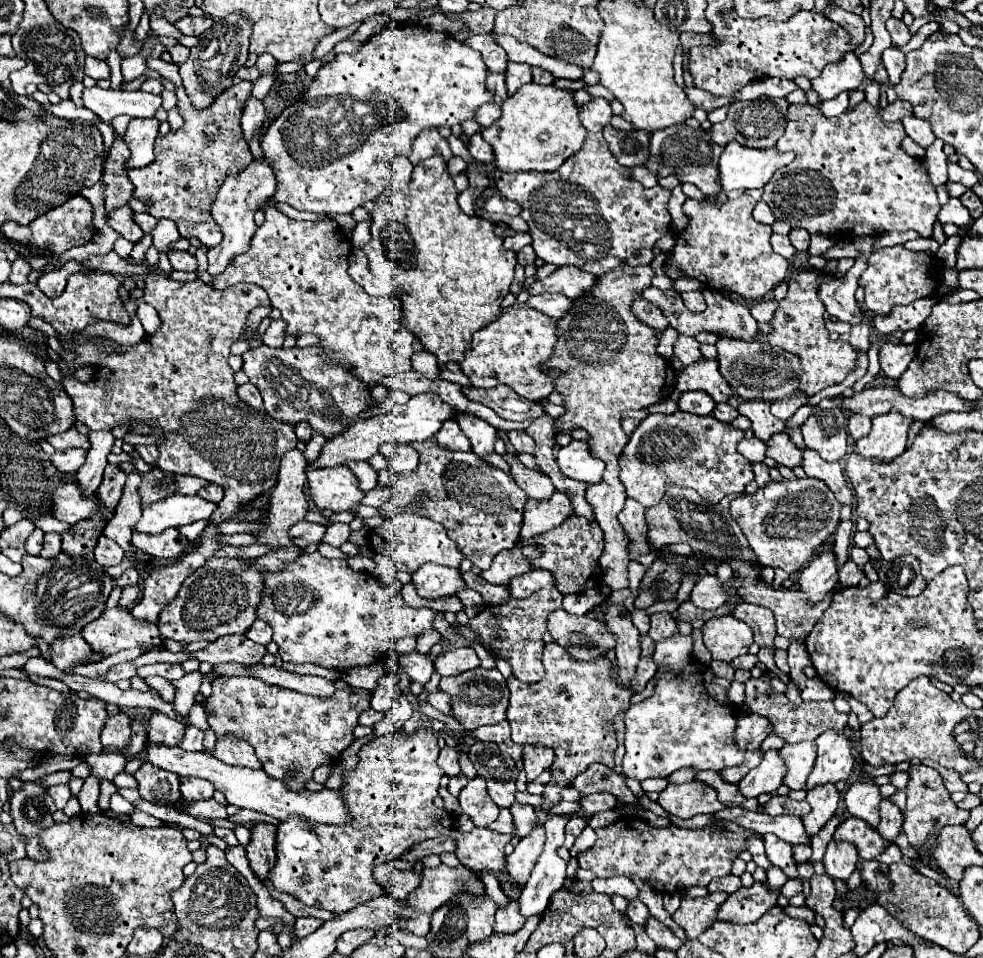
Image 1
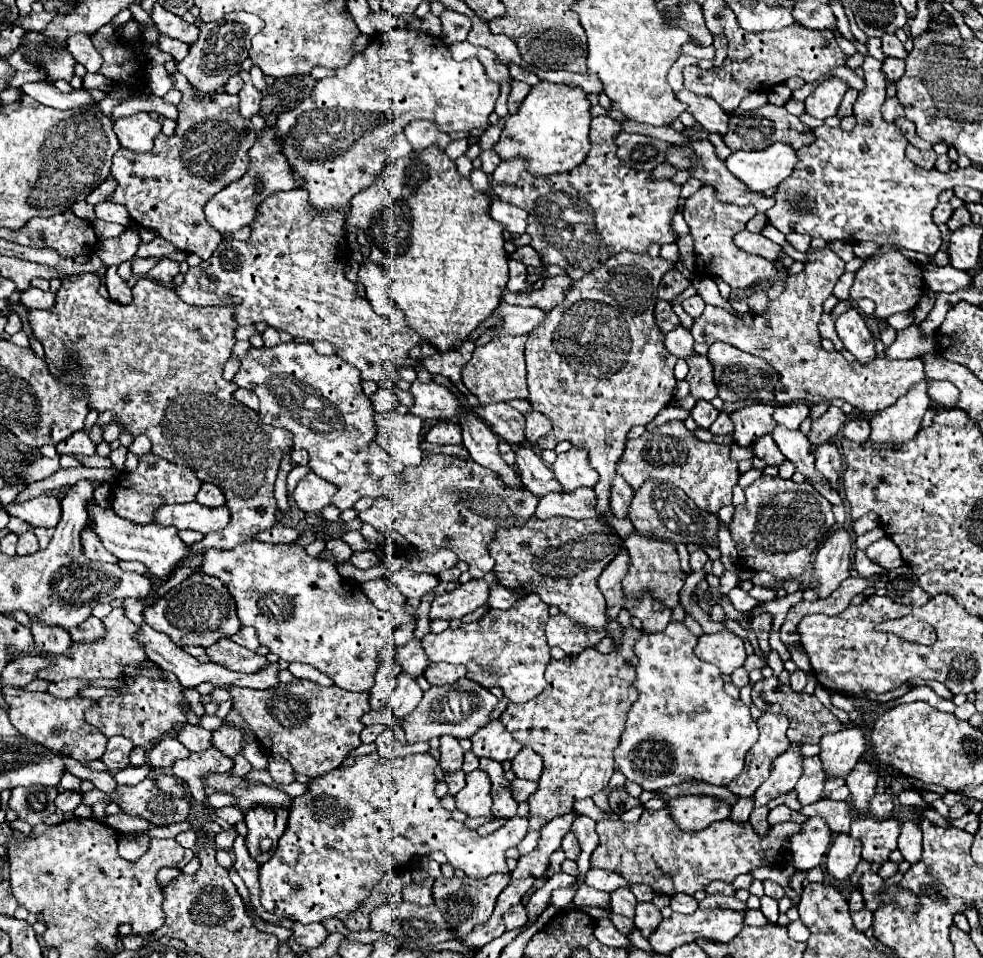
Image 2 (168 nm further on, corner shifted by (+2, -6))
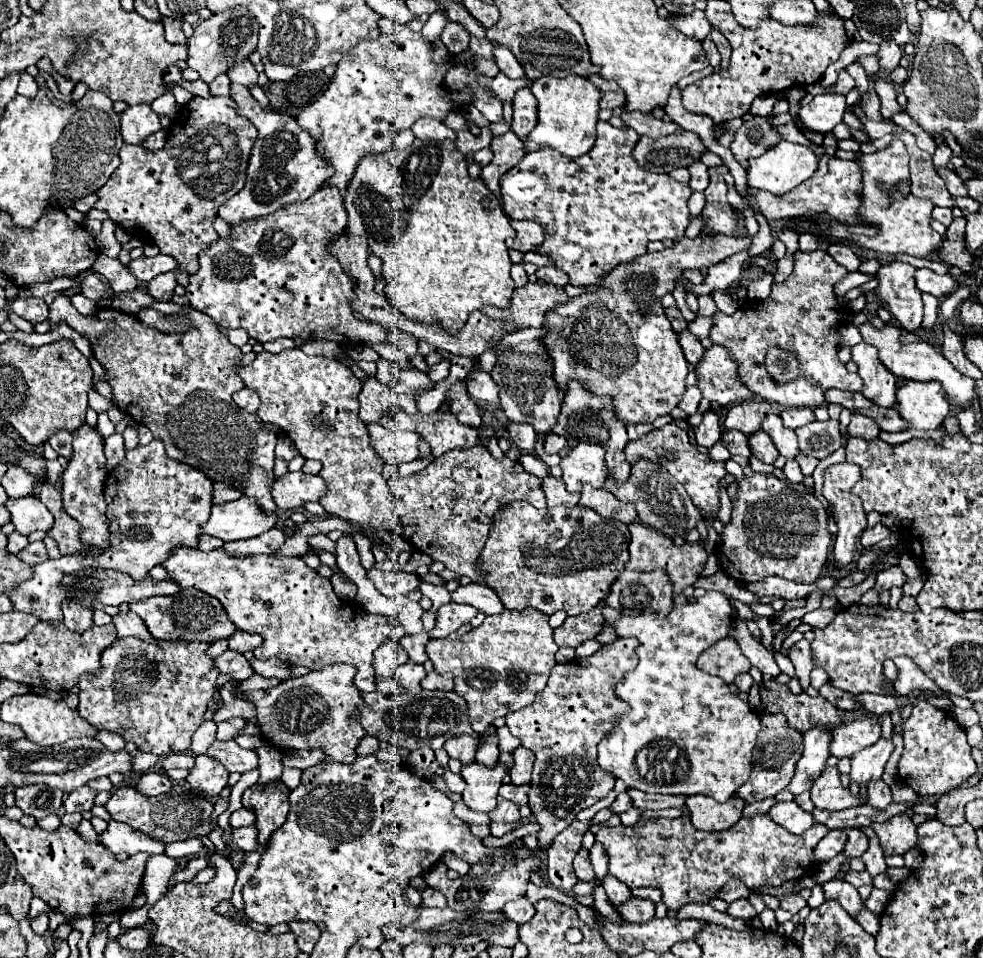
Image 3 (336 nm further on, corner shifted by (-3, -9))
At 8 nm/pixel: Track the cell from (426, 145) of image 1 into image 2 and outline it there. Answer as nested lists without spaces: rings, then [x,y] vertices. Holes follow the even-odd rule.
[[[416,120],[416,122],[410,122],[404,130],[412,150],[424,150],[428,146],[438,146],[438,148],[446,148],[448,142],[450,142],[450,136],[440,132],[432,122],[428,120]]]

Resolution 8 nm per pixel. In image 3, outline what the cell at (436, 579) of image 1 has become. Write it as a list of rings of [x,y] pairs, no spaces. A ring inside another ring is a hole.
[[[369,569],[367,577],[373,581],[379,593],[387,597],[407,595],[409,591],[419,589],[419,577],[415,573],[383,573],[377,569]]]

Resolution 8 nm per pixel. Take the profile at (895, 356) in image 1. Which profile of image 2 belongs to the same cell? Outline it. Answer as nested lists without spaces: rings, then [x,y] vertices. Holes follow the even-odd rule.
[[[912,324],[906,330],[898,332],[896,342],[886,350],[888,360],[910,360],[910,358],[920,358],[934,348],[934,338],[922,338],[918,334],[918,326]]]

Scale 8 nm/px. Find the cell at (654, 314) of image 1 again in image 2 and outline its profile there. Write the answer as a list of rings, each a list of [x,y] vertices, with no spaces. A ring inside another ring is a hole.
[[[658,302],[656,308],[654,308],[654,318],[656,318],[656,328],[662,332],[662,334],[668,334],[670,330],[674,330],[676,326],[680,326],[680,320],[678,316],[674,314],[672,306],[668,302]]]

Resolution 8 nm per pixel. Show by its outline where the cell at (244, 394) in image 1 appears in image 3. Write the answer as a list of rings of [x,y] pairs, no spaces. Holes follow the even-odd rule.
[[[241,389],[241,391],[237,391],[235,395],[233,395],[233,401],[241,407],[241,409],[245,409],[247,413],[257,413],[257,409],[259,409],[259,405],[261,405],[261,399],[259,399],[259,395],[255,393],[255,391],[251,391],[251,389]]]

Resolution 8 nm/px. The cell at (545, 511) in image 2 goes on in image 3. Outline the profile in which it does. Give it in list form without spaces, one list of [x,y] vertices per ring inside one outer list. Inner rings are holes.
[[[591,485],[583,487],[581,505],[591,507],[599,515],[621,521],[621,523],[631,523],[637,519],[635,507],[631,507],[631,503],[623,503],[623,501],[615,499],[615,495],[611,495],[605,487],[601,487],[601,489],[595,489]]]

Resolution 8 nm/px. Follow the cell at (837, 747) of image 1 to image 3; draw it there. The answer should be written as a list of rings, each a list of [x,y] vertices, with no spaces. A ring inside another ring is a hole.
[[[863,715],[859,719],[841,723],[833,729],[833,741],[831,741],[831,755],[843,759],[853,757],[863,747],[869,747],[875,743],[875,739],[881,737],[881,725],[875,717]]]

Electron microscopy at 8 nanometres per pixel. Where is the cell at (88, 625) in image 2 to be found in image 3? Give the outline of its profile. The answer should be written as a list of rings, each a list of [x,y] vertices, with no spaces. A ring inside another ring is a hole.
[[[65,599],[61,603],[63,609],[63,617],[65,617],[65,625],[71,631],[85,631],[89,627],[93,627],[93,609],[89,607],[79,607],[79,603]]]

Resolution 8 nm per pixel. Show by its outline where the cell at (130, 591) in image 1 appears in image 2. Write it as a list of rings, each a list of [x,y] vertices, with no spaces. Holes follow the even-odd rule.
[[[124,606],[114,608],[106,618],[104,626],[108,636],[92,642],[92,644],[74,644],[70,652],[64,656],[58,656],[54,666],[48,666],[38,672],[38,678],[50,680],[50,682],[60,682],[68,678],[86,678],[86,680],[98,680],[98,678],[120,678],[122,670],[126,666],[140,664],[146,660],[146,652],[142,652],[142,644],[136,638],[138,636],[138,626],[124,614]]]

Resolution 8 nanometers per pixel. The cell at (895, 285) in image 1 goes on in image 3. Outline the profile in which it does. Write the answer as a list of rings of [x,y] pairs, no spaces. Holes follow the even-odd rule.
[[[893,261],[879,269],[879,299],[887,303],[891,315],[907,331],[917,331],[923,319],[921,291],[915,285],[915,267],[909,263]]]

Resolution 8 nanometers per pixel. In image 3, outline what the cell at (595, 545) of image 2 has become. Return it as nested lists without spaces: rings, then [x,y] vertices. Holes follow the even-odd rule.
[[[513,501],[511,505],[499,507],[499,511],[493,515],[489,539],[479,559],[479,571],[483,571],[485,585],[499,595],[505,609],[521,611],[523,607],[533,607],[545,615],[565,609],[567,615],[579,615],[591,611],[597,607],[597,599],[605,599],[609,595],[611,585],[627,565],[627,547],[627,525],[613,519],[603,519],[589,507],[535,509],[527,501]]]

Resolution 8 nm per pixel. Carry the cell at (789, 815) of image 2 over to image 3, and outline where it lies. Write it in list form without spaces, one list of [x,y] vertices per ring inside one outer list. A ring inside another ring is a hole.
[[[789,801],[789,803],[777,803],[771,811],[769,811],[769,817],[785,827],[787,831],[795,833],[795,835],[801,835],[803,831],[807,831],[815,821],[811,817],[811,813],[803,811],[795,801]]]

